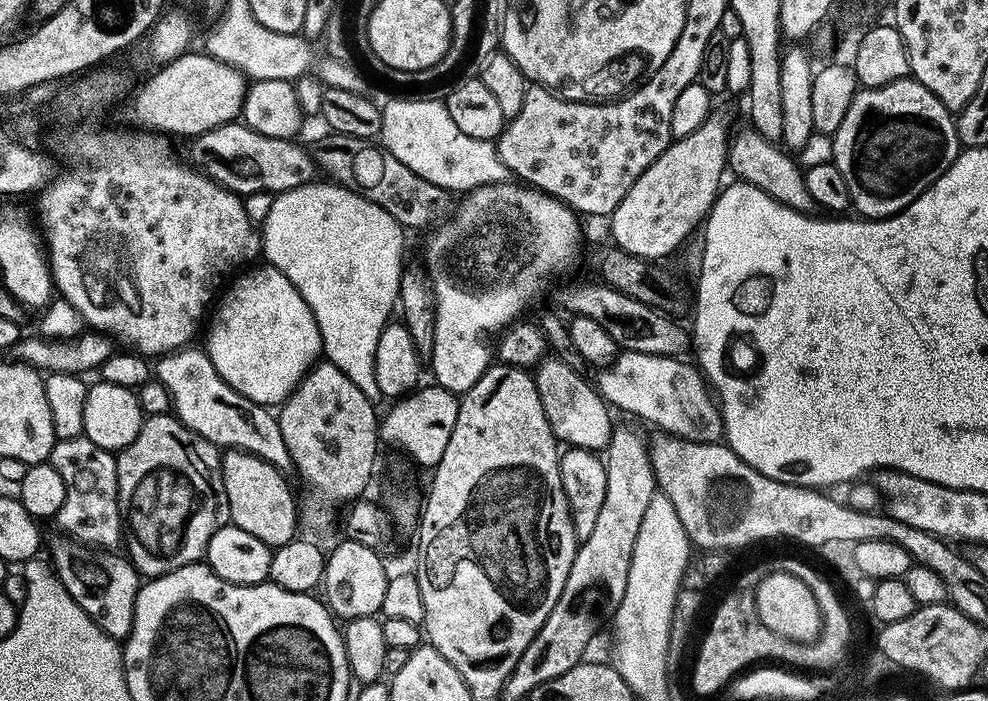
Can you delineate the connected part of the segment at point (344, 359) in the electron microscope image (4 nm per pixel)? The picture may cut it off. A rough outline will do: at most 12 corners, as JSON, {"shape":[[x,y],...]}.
{"shape":[[333,182],[279,193],[262,256],[327,363],[381,399],[374,350],[406,232]]}

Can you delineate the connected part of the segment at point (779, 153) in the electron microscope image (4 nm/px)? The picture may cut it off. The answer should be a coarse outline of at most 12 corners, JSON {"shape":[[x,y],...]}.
{"shape":[[754,127],[731,133],[737,181],[795,212],[818,207],[799,163]]}

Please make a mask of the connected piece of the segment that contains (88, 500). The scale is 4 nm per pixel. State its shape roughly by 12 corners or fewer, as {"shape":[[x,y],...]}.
{"shape":[[88,436],[57,440],[66,486],[54,523],[101,550],[122,544],[116,457]]}

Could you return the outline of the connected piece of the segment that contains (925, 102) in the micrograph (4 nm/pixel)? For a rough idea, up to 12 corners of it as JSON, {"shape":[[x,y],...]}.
{"shape":[[907,75],[854,94],[831,162],[886,220],[961,151],[953,113]]}

